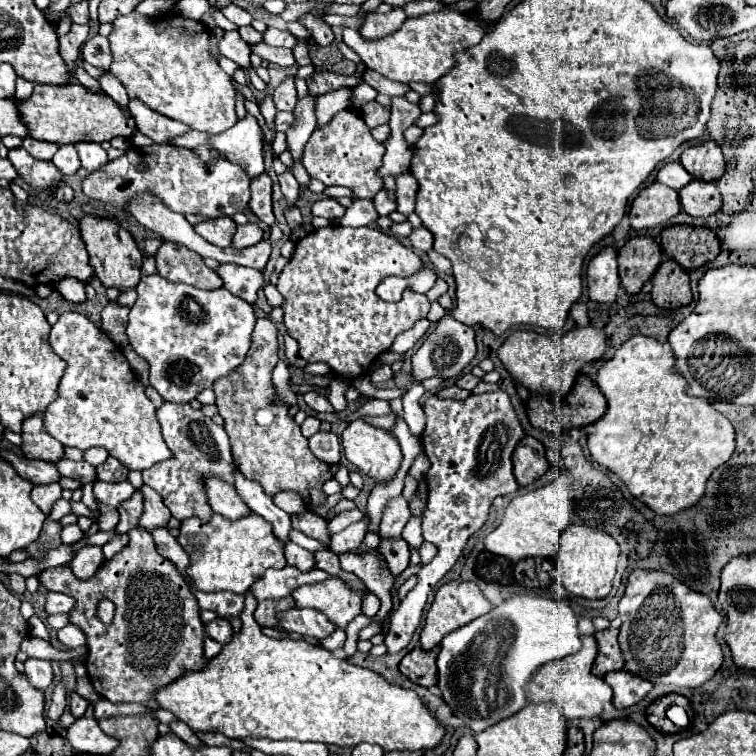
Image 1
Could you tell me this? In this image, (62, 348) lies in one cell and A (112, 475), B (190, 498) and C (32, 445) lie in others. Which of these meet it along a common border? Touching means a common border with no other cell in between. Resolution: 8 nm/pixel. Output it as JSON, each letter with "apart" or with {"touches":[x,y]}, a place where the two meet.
{"A":{"touches":[120,462]},"B":{"touches":[163,441]},"C":{"touches":[50,433]}}

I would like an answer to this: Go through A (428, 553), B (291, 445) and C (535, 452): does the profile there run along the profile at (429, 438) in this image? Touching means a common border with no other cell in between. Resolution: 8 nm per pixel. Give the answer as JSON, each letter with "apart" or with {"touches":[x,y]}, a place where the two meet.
{"A":{"touches":[435,554]},"B":"apart","C":{"touches":[512,463]}}

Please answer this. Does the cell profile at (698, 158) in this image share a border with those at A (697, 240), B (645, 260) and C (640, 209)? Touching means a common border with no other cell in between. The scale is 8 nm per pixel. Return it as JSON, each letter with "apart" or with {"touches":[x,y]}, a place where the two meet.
{"A":"apart","B":"apart","C":"apart"}

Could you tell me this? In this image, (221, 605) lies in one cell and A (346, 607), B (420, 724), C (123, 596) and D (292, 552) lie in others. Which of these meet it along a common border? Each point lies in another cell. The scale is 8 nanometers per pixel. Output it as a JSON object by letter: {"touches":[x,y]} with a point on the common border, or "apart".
{"A":"apart","B":{"touches":[244,606]},"C":{"touches":[195,598]},"D":"apart"}

